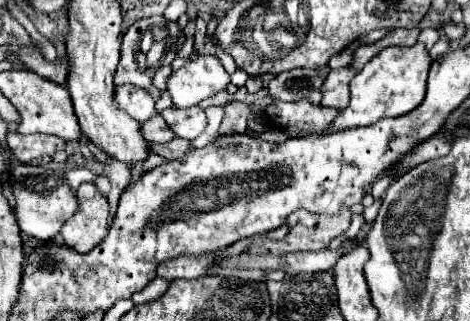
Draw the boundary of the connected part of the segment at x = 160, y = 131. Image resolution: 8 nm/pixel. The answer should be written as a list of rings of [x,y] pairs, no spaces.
[[[157,114],[151,120],[147,120],[145,124],[141,124],[143,128],[143,136],[151,142],[151,144],[169,144],[175,136],[173,130],[165,124],[165,120]]]

